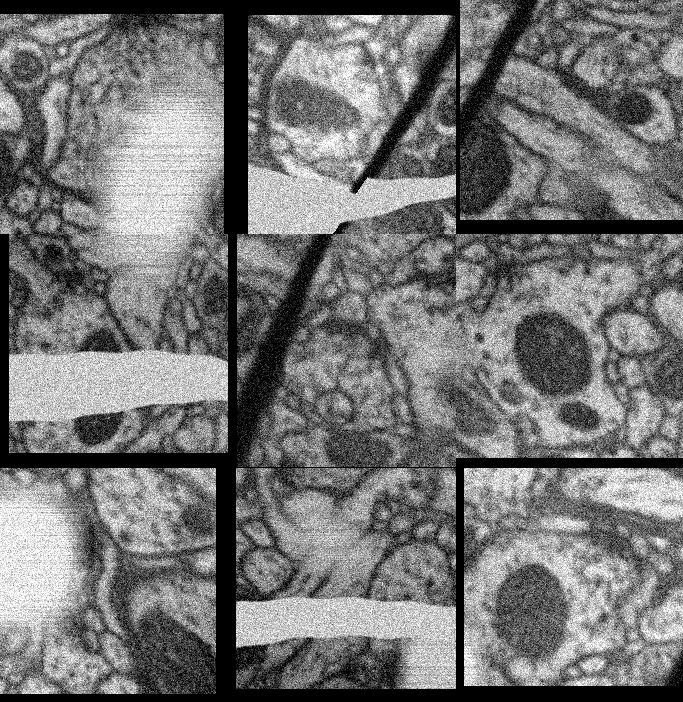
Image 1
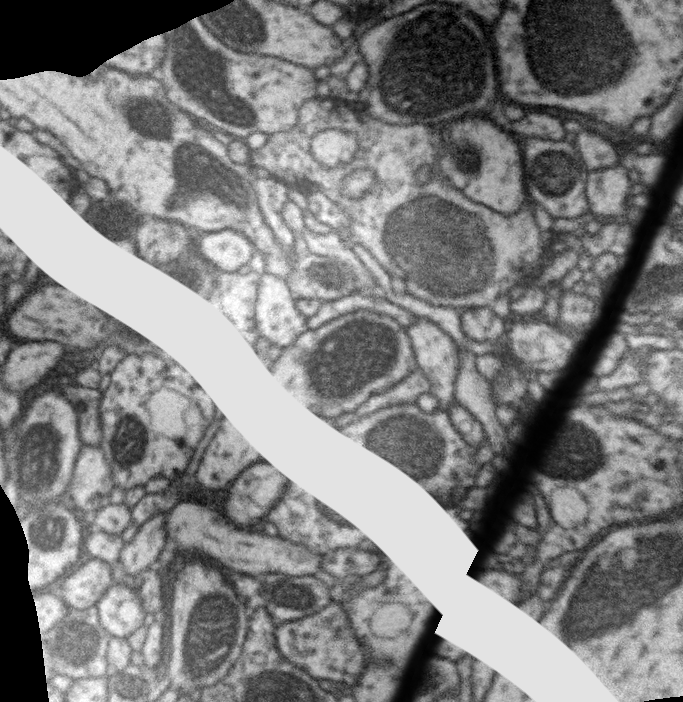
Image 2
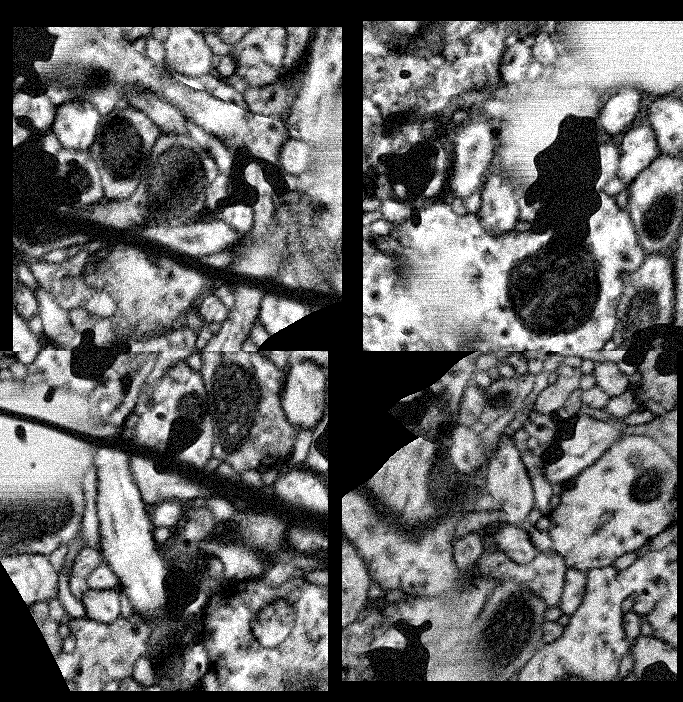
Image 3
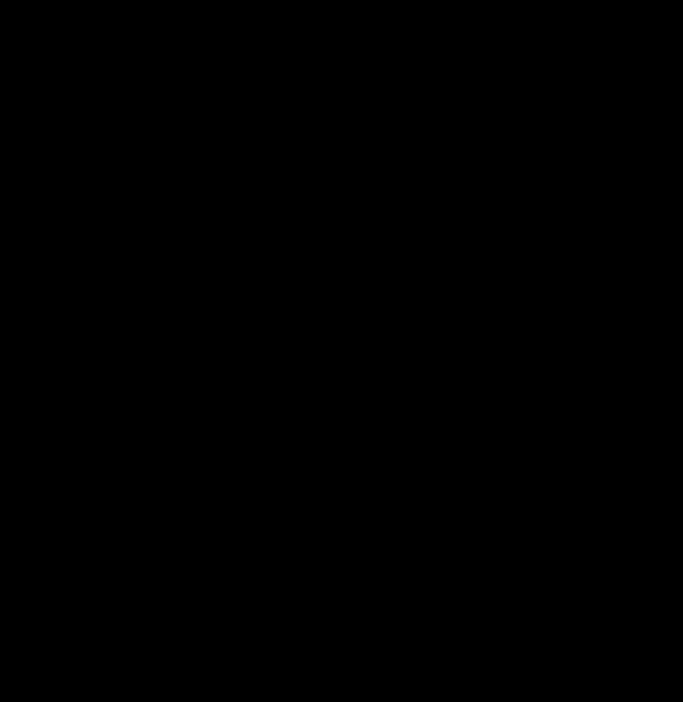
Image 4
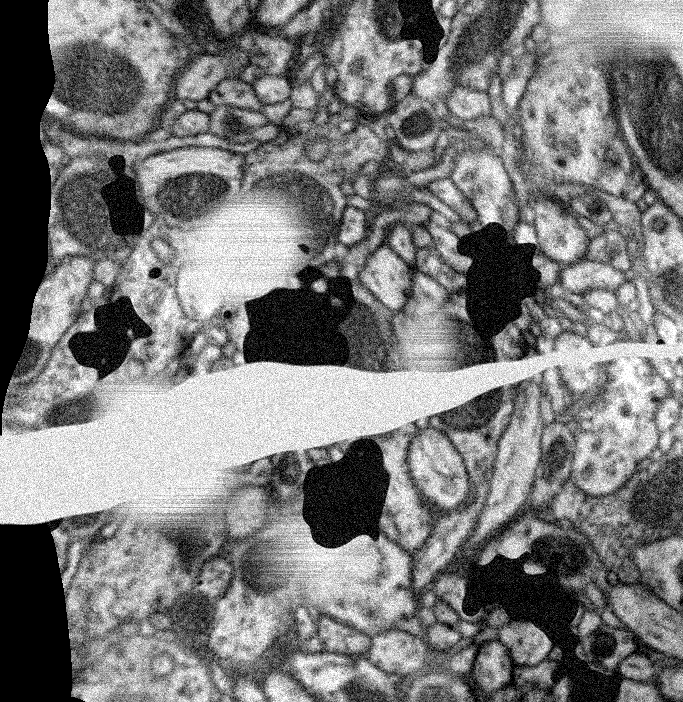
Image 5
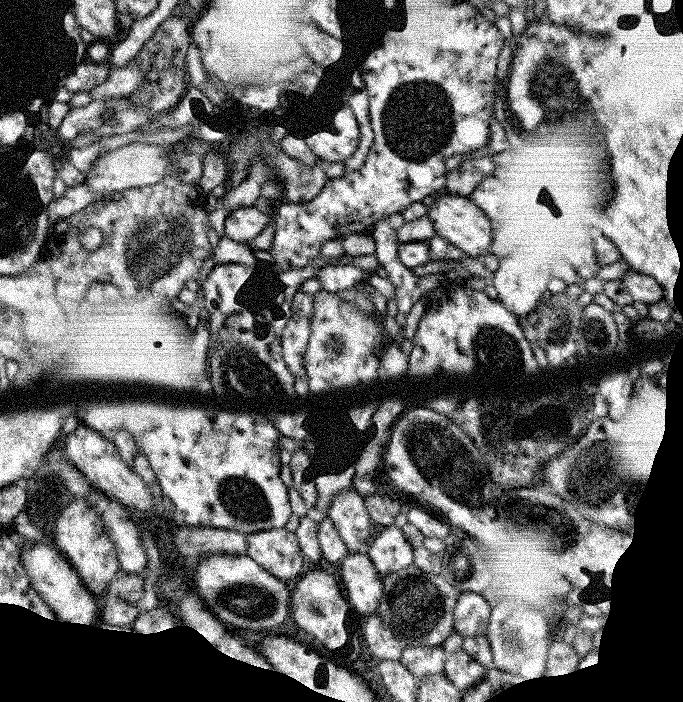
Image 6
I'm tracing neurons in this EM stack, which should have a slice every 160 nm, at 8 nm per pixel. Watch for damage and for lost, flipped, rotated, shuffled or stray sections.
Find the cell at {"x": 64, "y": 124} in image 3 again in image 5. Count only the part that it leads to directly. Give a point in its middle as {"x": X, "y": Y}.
{"x": 386, "y": 277}

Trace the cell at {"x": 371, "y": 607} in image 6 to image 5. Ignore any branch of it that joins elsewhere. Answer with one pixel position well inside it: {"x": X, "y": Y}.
{"x": 491, "y": 669}

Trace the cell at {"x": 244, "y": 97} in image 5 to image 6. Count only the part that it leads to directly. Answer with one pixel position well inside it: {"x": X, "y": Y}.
{"x": 86, "y": 76}

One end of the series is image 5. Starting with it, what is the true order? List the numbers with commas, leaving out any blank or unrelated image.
5, 2, 6, 1, 3

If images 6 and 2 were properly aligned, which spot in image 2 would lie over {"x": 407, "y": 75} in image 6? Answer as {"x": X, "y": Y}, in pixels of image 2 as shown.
{"x": 611, "y": 430}

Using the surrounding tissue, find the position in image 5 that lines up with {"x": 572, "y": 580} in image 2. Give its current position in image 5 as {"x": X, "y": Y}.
{"x": 666, "y": 193}

